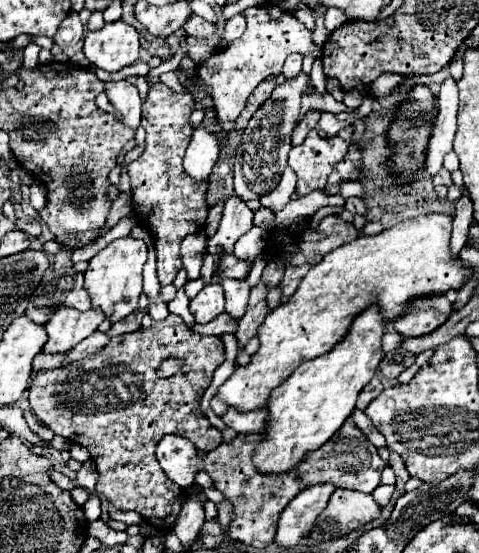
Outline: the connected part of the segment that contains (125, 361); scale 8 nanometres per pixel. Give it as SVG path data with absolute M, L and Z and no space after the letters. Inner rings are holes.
M169 315L163 321L155 321L149 329L141 327L135 333L125 333L109 341L109 349L95 353L83 361L75 361L69 367L59 367L51 371L39 371L29 387L31 409L37 419L53 429L57 435L79 443L89 449L91 459L99 471L95 491L103 495L109 503L123 511L137 511L155 529L167 531L173 527L181 505L185 503L185 491L177 487L165 471L161 471L155 457L157 443L173 433L191 439L195 449L213 451L221 441L221 431L215 429L201 411L201 397L213 379L213 371L225 361L223 341L219 337L205 337L193 333L179 315ZM167 357L179 357L185 361L183 369L171 379L159 379L157 367Z

